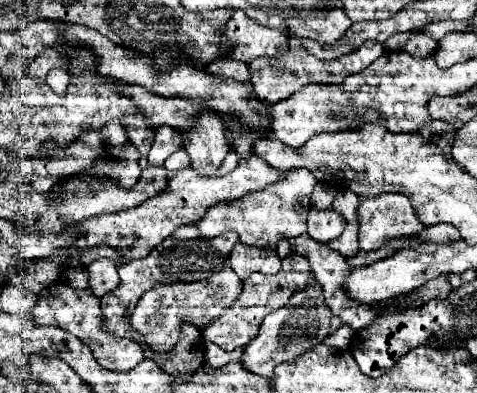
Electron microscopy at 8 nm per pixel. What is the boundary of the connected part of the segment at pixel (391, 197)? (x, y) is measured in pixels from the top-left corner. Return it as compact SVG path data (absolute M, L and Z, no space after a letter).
M400 193L360 197L356 211L360 223L358 239L364 251L376 251L388 237L420 233L416 213L412 211L410 201Z

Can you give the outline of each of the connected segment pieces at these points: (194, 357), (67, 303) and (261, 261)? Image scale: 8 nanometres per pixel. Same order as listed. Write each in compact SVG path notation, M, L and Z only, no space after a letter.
M186 325L176 347L166 355L154 355L154 361L170 375L180 373L180 377L188 377L188 373L196 373L204 363L204 339Z
M56 281L50 287L42 289L34 309L28 313L34 319L34 325L54 325L60 327L74 337L78 337L88 349L92 349L92 355L96 361L110 371L128 371L134 365L138 365L144 359L142 347L130 339L114 337L106 329L102 321L102 311L100 311L100 299L92 295L90 289L74 289L64 281Z
M238 243L230 253L230 267L240 279L246 279L254 271L264 275L274 275L280 271L280 259L276 251L254 249Z

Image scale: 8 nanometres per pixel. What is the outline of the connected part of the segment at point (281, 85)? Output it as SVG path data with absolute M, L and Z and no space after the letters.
M366 41L360 49L348 53L348 55L336 59L336 61L320 61L314 55L310 55L304 47L290 45L290 49L278 59L260 57L260 59L250 63L254 93L256 93L256 97L260 97L260 101L268 101L272 105L272 103L278 103L282 99L288 99L292 93L296 93L300 87L304 87L308 83L320 83L320 85L340 83L340 81L344 81L344 77L348 77L352 73L360 73L360 69L366 69L382 53L384 53L384 47L380 43Z

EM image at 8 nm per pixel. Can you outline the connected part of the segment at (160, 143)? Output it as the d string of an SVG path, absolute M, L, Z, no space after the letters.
M158 127L156 137L154 137L154 145L148 153L148 161L150 161L150 165L162 165L170 153L174 153L182 147L184 147L184 137L176 129Z

